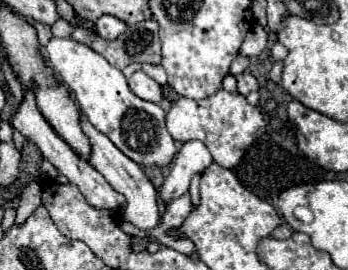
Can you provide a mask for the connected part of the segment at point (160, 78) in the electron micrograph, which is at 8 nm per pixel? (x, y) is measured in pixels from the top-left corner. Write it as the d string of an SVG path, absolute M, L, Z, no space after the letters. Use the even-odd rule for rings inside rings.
M143 64L143 72L147 74L147 76L151 76L157 84L161 84L161 86L165 86L167 84L167 74L165 74L165 70L161 68L161 66L153 66L153 64Z

